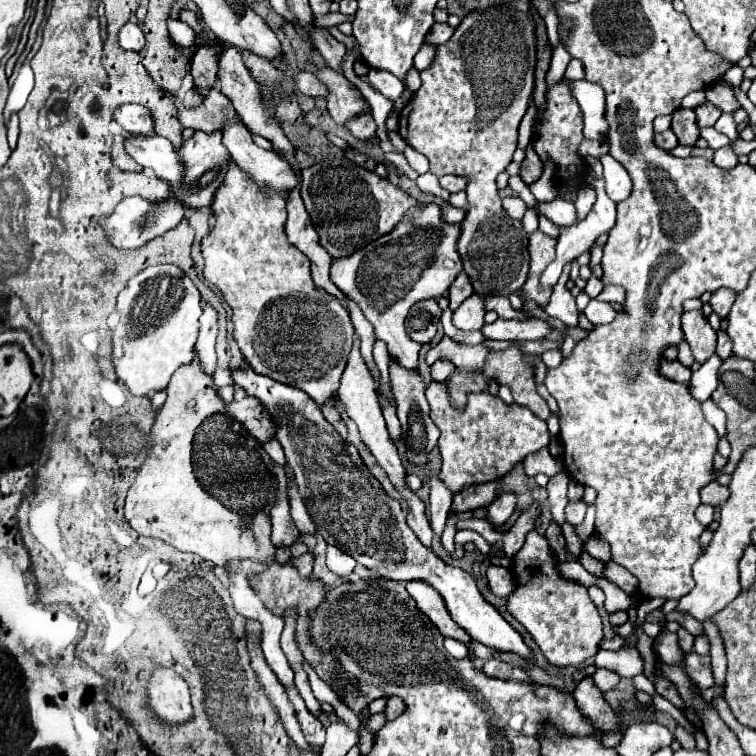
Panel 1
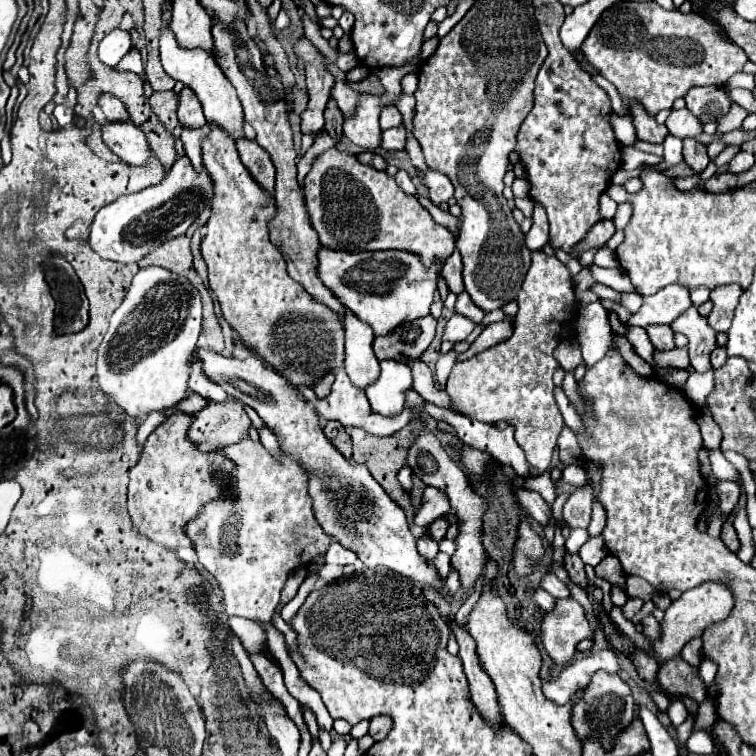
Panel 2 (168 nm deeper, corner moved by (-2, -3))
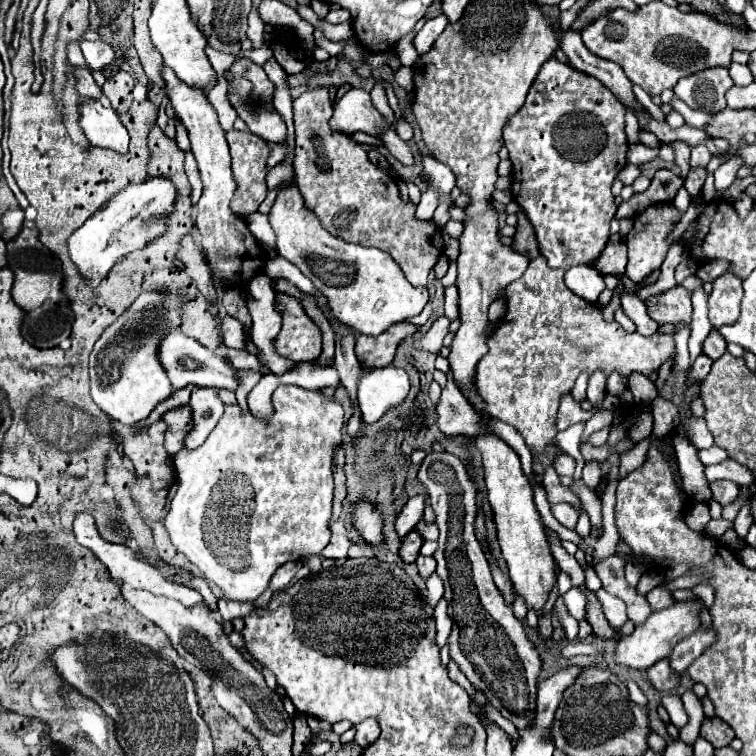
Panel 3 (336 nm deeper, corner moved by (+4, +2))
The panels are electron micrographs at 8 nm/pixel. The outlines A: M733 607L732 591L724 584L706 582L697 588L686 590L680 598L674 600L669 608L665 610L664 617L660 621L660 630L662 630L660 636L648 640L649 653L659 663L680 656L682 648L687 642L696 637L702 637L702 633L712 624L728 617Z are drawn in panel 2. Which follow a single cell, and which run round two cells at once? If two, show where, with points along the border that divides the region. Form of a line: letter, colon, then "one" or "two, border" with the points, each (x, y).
A: one

